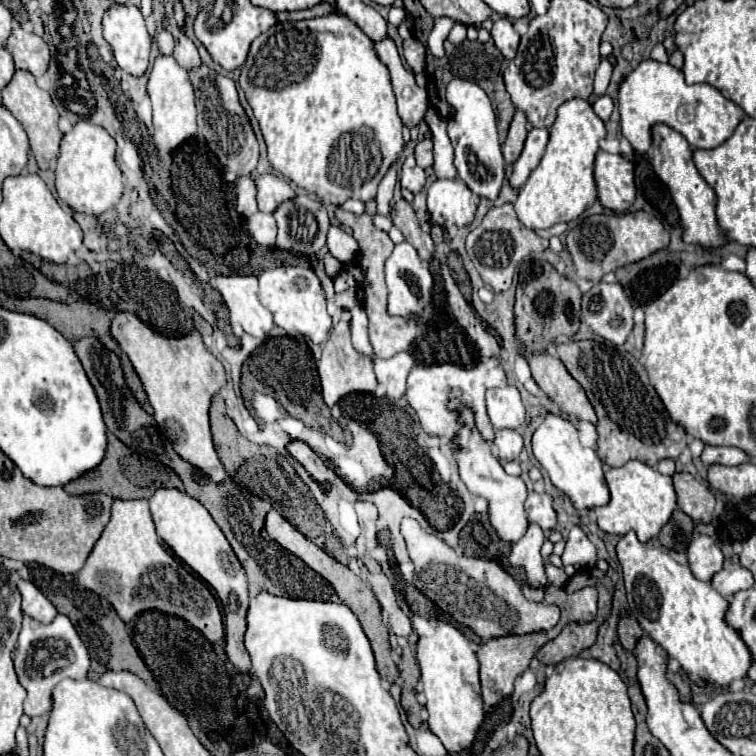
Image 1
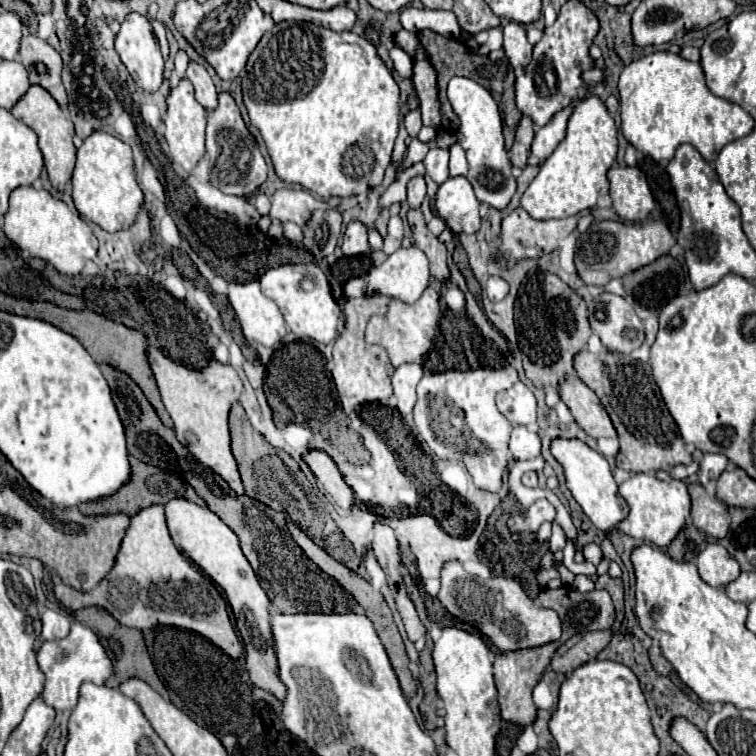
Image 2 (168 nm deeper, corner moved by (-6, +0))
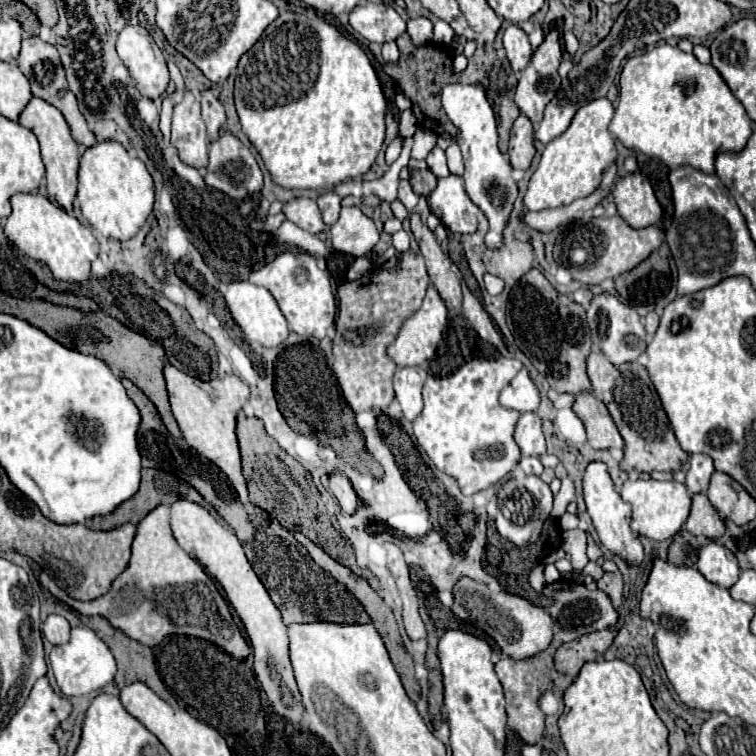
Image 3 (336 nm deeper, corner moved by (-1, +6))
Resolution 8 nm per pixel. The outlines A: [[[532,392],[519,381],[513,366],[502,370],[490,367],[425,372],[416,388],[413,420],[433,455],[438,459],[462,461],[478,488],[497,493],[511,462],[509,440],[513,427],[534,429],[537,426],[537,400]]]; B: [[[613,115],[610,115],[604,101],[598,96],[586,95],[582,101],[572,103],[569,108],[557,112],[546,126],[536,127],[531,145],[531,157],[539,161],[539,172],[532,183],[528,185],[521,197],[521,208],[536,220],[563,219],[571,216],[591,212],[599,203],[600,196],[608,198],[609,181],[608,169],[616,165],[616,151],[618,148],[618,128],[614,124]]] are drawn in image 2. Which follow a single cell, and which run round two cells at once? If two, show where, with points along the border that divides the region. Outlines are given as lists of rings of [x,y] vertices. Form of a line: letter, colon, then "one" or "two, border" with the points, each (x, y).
A: two, border (518, 381), (502, 389), (494, 399), (497, 409), (512, 427)
B: two, border (575, 103), (567, 117), (565, 133), (541, 165)

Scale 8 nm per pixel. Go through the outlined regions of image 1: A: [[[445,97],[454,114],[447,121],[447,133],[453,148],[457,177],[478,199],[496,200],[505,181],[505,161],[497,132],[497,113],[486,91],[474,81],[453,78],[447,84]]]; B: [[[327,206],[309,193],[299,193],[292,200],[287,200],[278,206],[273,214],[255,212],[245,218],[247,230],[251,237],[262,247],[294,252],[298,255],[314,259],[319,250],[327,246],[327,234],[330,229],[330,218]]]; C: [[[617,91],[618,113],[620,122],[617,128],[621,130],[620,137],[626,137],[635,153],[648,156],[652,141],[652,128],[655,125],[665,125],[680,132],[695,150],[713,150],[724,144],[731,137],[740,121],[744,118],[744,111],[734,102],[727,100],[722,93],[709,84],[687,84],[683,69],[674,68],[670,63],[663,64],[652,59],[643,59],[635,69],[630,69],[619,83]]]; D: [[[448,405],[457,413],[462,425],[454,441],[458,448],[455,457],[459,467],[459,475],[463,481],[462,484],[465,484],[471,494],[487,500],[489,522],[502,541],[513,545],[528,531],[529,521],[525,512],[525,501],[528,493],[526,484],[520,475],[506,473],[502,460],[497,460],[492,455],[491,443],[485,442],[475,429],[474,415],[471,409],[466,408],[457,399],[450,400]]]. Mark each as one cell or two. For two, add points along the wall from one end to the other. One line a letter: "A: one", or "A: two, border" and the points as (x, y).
A: one
B: two, border (273, 214), (276, 222), (275, 246)
C: one
D: one

